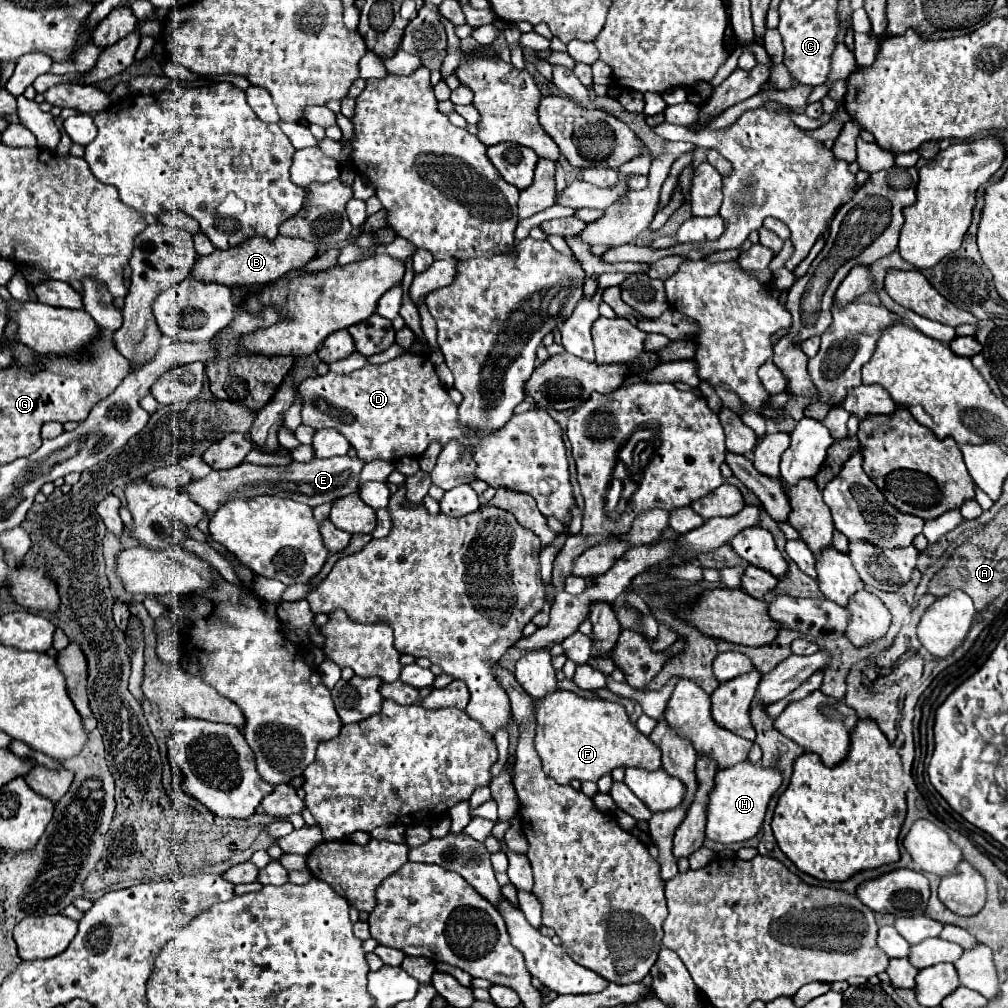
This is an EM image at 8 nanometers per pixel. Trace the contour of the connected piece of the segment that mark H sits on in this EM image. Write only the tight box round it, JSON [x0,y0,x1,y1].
[705,761,781,843]

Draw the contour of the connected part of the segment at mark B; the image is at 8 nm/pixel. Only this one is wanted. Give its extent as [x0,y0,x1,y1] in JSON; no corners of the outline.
[191,235,317,287]

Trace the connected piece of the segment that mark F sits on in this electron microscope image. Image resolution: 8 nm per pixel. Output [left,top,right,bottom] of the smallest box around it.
[535,689,661,785]

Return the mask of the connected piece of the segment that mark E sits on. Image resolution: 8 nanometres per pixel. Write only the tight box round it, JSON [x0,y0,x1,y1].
[183,457,363,513]

